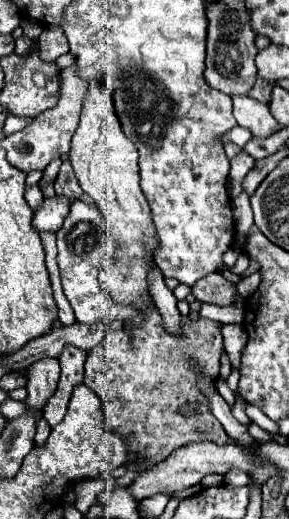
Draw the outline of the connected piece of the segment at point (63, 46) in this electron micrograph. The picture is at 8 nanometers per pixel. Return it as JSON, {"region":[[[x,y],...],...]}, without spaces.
{"region":[[[47,26],[39,36],[39,48],[41,48],[39,56],[47,62],[55,62],[61,54],[69,52],[69,44],[67,38],[63,36],[61,26]]]}

